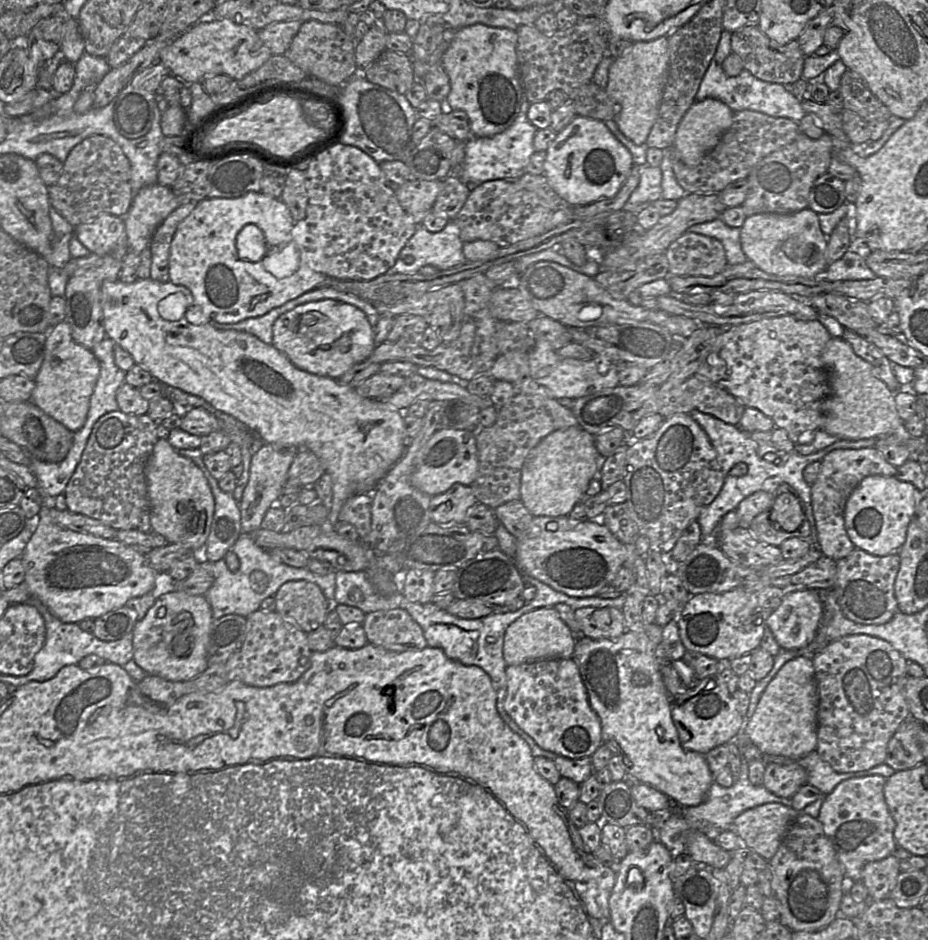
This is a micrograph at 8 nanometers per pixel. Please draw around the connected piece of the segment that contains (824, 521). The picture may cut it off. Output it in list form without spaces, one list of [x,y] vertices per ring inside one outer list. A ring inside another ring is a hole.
[[[875,448],[835,449],[821,459],[817,479],[811,484],[811,502],[817,531],[817,548],[835,561],[846,557],[855,549],[844,525],[847,499],[863,478],[871,475],[896,476],[897,468],[886,461]]]

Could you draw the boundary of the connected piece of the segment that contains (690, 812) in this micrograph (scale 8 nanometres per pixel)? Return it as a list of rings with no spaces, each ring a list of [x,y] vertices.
[[[741,761],[740,775],[731,787],[722,787],[713,782],[706,794],[705,800],[697,805],[690,807],[681,807],[676,805],[675,809],[665,812],[665,822],[657,833],[657,839],[669,851],[671,857],[675,860],[686,850],[687,835],[690,831],[700,831],[712,839],[714,834],[723,830],[732,830],[734,832],[733,822],[745,810],[760,806],[766,803],[781,803],[791,807],[791,798],[778,797],[771,793],[762,785],[753,785],[748,777],[748,762]]]

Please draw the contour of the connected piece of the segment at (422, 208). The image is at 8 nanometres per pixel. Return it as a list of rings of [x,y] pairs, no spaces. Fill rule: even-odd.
[[[412,179],[400,187],[393,188],[402,208],[417,225],[421,225],[443,190],[444,180]]]

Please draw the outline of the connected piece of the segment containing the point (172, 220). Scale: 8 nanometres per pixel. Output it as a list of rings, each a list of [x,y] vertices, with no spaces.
[[[197,203],[179,205],[156,228],[149,245],[152,254],[151,279],[159,282],[169,281],[169,255],[173,236],[178,224],[193,211]]]

